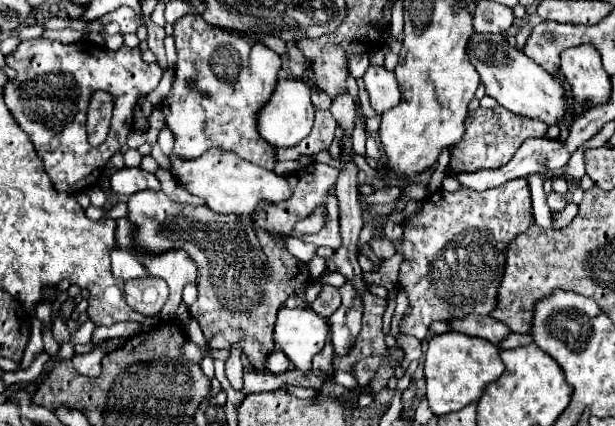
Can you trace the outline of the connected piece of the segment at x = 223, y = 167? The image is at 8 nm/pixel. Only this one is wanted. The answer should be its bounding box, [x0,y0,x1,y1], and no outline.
[171,149,291,215]

